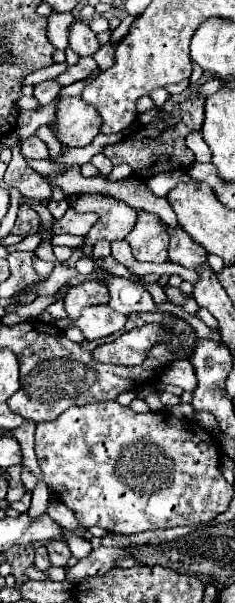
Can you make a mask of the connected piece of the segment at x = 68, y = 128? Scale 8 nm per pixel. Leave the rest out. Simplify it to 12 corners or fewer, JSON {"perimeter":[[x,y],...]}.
{"perimeter":[[59,97],[49,123],[65,147],[85,147],[101,117],[81,97]]}

